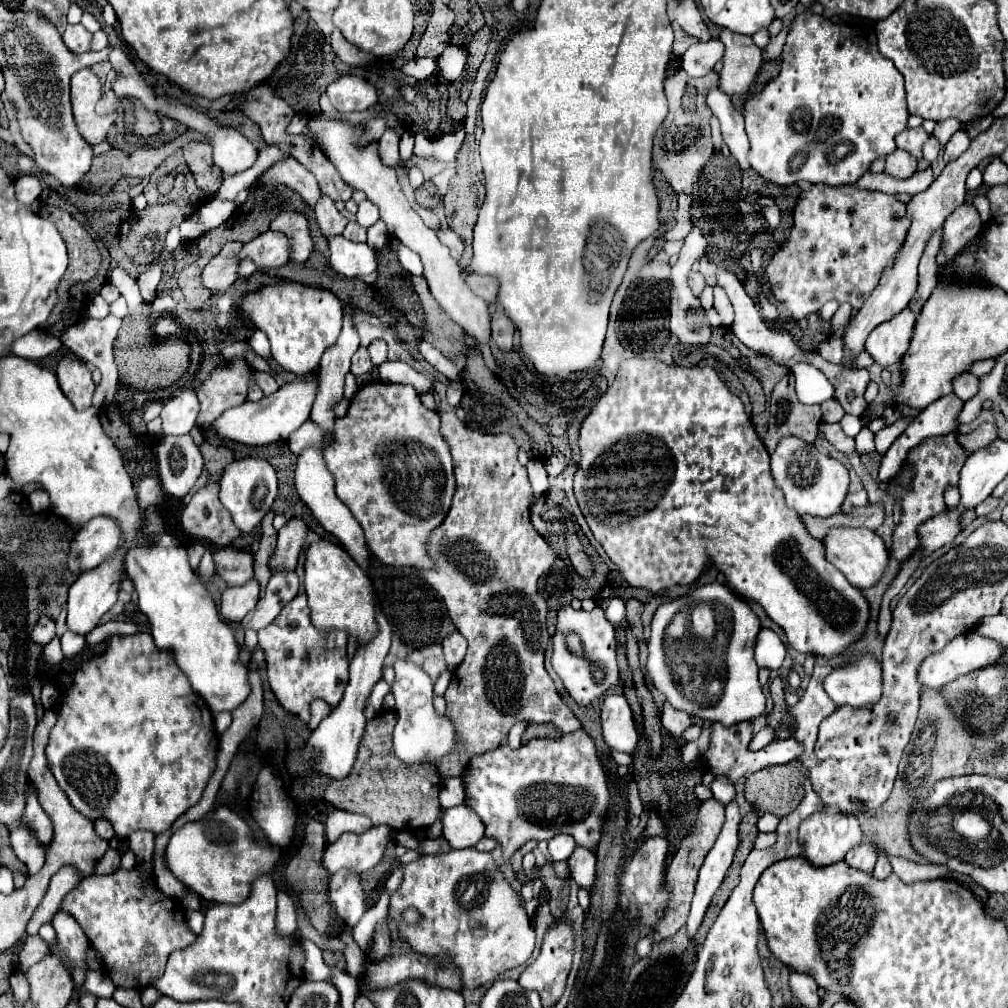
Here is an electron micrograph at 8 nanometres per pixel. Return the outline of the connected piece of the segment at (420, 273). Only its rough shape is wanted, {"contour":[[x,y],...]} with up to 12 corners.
{"contour":[[398,245],[398,259],[414,277],[424,277],[420,257]]}

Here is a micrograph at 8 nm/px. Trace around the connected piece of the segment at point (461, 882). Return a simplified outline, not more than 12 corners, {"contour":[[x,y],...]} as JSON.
{"contour":[[490,853],[404,865],[400,935],[476,989],[526,963],[536,931]]}

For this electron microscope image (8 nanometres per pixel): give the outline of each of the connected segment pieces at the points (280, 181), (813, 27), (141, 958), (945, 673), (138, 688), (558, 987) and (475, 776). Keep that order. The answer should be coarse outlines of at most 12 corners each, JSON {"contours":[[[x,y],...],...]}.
{"contours":[[[294,157],[276,161],[258,181],[286,185],[306,203],[320,197],[318,181]],[[790,21],[746,99],[766,181],[856,183],[906,127],[866,27]],[[138,869],[86,877],[76,917],[118,989],[142,991],[196,939]],[[974,633],[924,659],[918,681],[940,689],[998,663],[1002,647]],[[148,633],[74,673],[46,749],[70,803],[164,833],[212,711]],[[556,921],[518,979],[552,1007],[572,965],[574,935]],[[584,729],[474,755],[464,785],[504,859],[610,807]]]}

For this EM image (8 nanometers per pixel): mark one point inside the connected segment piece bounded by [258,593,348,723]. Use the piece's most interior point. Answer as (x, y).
(290, 636)

